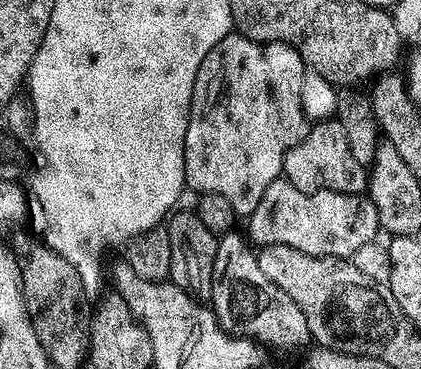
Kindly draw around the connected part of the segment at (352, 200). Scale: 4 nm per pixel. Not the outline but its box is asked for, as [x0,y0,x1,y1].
[248,178,379,257]

